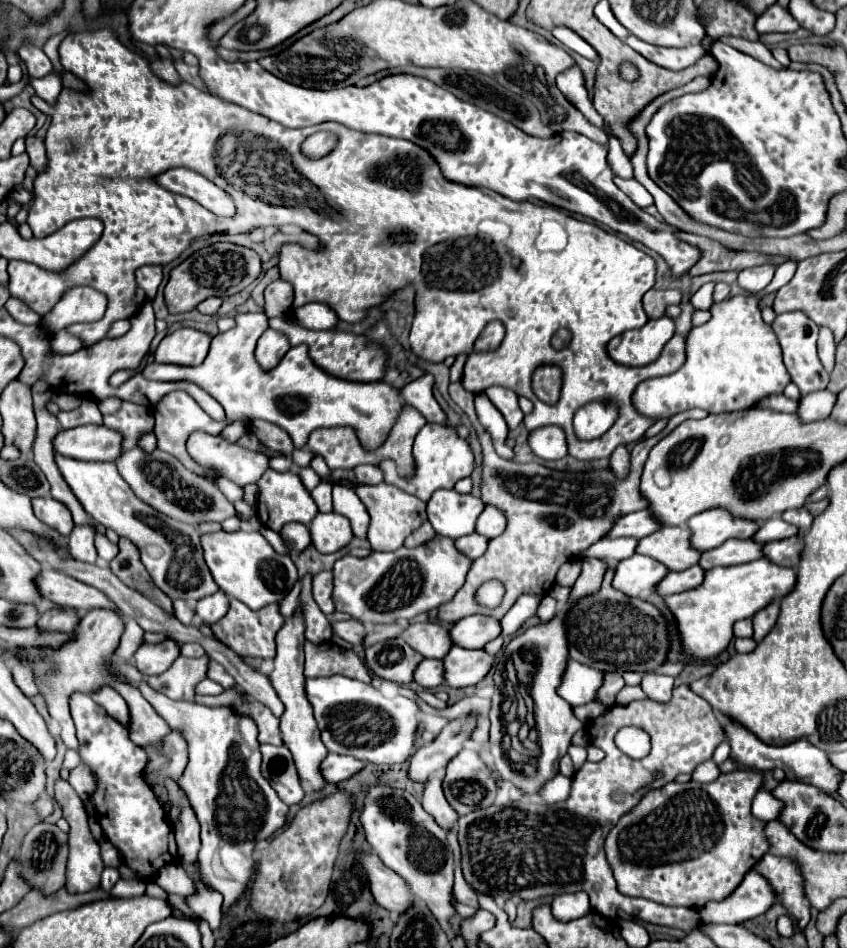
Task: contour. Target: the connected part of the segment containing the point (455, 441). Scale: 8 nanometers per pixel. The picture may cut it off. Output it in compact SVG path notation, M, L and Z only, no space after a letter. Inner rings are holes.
M426 423L416 439L414 439L414 459L416 459L416 475L412 479L400 479L396 475L396 463L390 459L382 459L380 461L380 469L384 473L384 481L390 485L396 485L398 489L428 501L430 495L436 489L454 489L456 481L468 477L474 469L474 455L468 447L466 439L460 439L454 431L454 427L446 427L446 425L438 425L438 423Z

